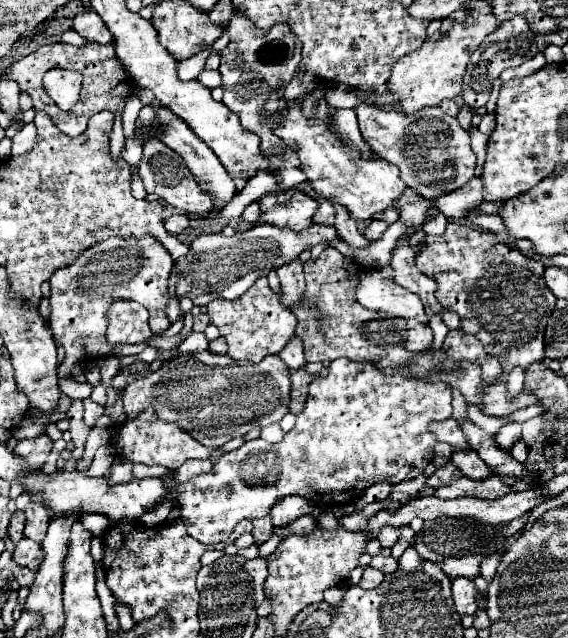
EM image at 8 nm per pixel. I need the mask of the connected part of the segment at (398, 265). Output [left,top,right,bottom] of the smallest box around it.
[390,238,442,316]

